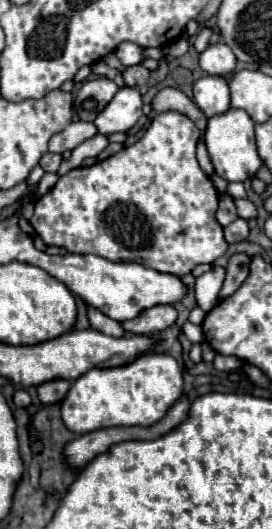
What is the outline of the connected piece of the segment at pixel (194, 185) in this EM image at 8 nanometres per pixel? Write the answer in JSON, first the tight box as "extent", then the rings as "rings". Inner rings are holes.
{"extent":[33,111,227,277],"rings":[[[177,111],[157,115],[145,137],[137,143],[91,167],[77,167],[61,175],[55,187],[37,199],[33,229],[45,245],[65,247],[69,253],[93,253],[109,261],[135,261],[157,271],[171,271],[179,277],[191,273],[195,265],[217,261],[225,255],[227,241],[223,227],[215,219],[219,193],[195,157],[197,141],[199,129],[187,115],[179,115]]]}

